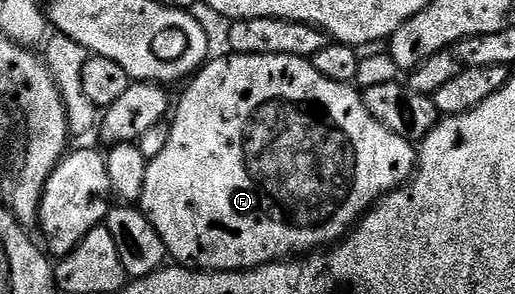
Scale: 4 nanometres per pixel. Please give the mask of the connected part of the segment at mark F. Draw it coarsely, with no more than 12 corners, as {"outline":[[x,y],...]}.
{"outline":[[305,57],[186,82],[138,204],[172,262],[342,241],[416,146]]}

